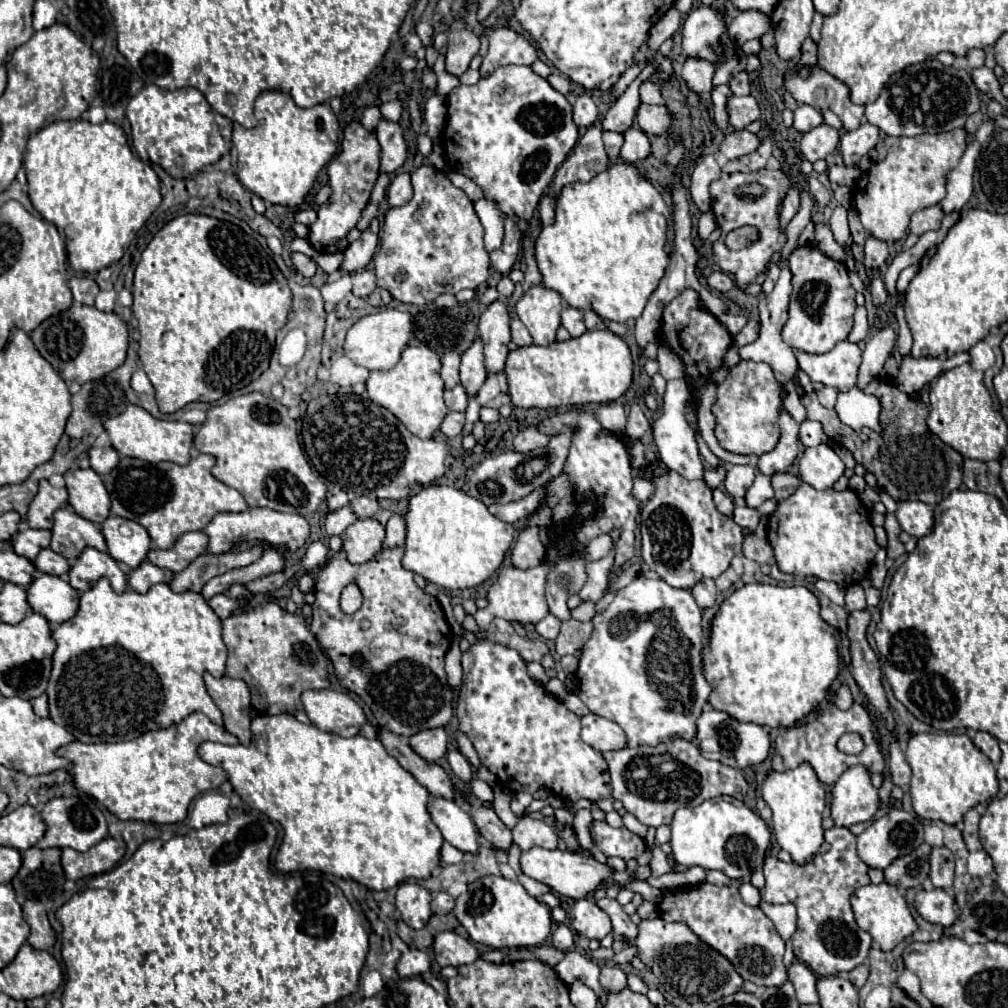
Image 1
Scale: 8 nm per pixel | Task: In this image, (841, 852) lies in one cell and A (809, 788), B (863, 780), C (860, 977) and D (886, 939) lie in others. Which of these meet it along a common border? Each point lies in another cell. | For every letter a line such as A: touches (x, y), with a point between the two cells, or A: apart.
A: touches (805, 862)
B: touches (843, 826)
C: touches (855, 967)
D: touches (855, 918)

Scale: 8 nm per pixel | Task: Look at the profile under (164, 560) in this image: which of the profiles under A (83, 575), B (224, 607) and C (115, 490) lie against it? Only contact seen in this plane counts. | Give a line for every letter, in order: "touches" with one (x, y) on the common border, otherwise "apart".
A: apart
B: apart
C: touches (176, 538)

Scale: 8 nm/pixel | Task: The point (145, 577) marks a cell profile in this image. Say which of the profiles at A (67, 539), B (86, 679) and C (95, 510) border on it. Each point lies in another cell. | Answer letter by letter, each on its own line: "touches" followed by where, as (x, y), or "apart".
A: apart
B: touches (148, 589)
C: apart

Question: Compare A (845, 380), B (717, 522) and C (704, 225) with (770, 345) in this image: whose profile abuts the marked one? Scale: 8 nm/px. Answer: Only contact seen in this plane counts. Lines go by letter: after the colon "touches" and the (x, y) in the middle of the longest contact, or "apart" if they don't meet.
A: touches (796, 360)
B: apart
C: apart

